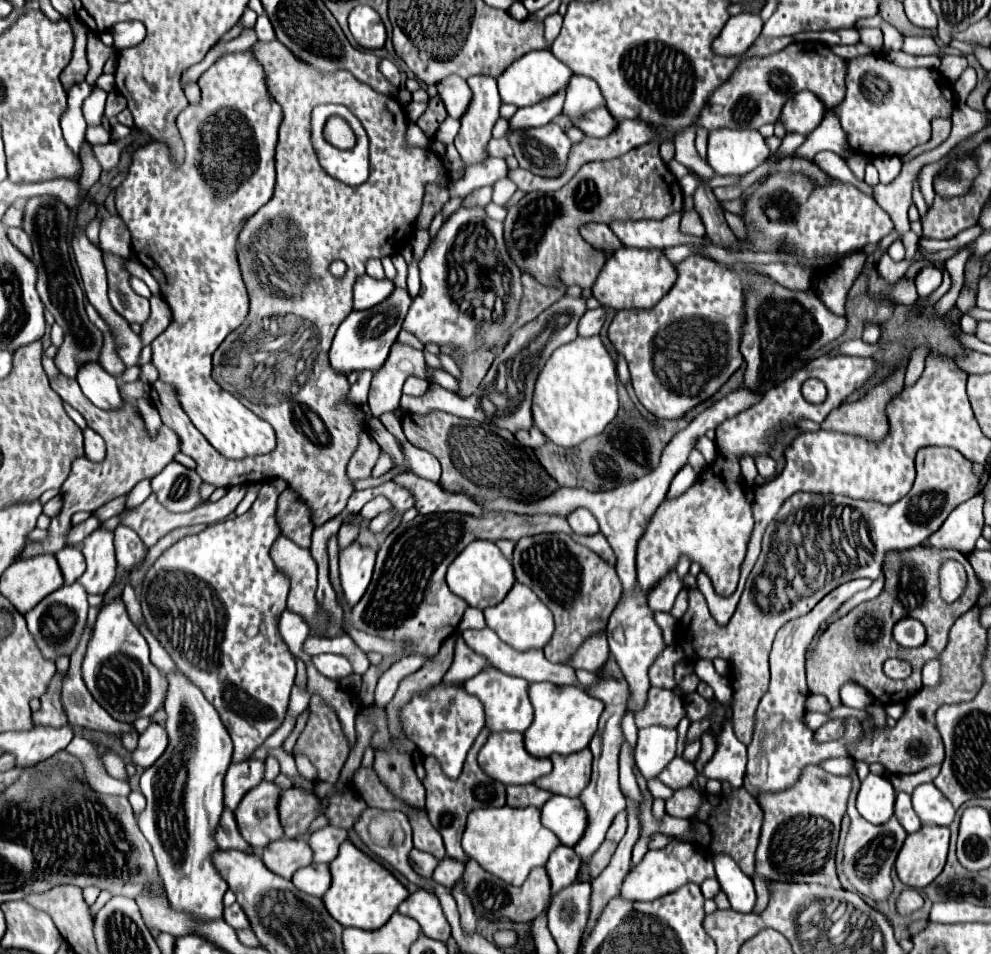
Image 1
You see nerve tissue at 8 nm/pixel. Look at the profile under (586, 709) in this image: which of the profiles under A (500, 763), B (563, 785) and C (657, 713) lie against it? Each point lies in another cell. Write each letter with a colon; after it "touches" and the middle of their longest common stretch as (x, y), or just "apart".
A: touches (529, 752)
B: touches (569, 753)
C: apart

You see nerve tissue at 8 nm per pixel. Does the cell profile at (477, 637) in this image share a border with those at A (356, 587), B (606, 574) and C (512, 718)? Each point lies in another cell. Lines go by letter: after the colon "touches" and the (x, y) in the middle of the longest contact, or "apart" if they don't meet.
A: apart
B: touches (551, 661)
C: touches (510, 674)

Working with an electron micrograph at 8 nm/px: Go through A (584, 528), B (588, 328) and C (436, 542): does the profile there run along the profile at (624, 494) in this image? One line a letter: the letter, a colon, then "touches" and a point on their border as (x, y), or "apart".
A: touches (590, 511)
B: apart
C: touches (524, 513)

